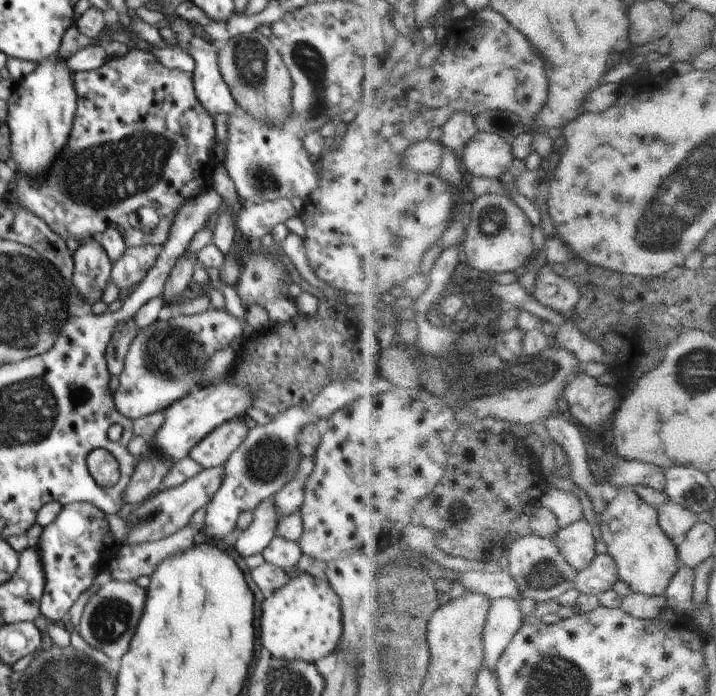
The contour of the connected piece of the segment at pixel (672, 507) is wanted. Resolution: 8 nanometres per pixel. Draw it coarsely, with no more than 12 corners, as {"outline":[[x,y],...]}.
{"outline":[[674,500],[658,507],[662,528],[679,547],[697,512]]}

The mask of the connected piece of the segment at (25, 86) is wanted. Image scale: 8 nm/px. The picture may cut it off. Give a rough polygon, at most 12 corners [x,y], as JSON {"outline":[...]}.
{"outline":[[54,55],[7,100],[10,163],[40,180],[68,144],[72,73]]}

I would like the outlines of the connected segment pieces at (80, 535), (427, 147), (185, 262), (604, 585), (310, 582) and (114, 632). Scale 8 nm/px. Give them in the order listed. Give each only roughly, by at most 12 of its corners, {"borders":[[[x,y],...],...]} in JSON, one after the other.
{"borders":[[[62,507],[39,537],[40,612],[63,624],[98,576],[110,526]],[[428,139],[406,152],[406,166],[434,174],[444,162],[442,140]],[[197,254],[176,260],[164,285],[166,305],[182,299],[193,280]],[[600,554],[579,572],[583,593],[600,596],[620,581],[617,560]],[[305,572],[264,599],[260,642],[314,664],[337,653],[341,602]],[[134,581],[108,582],[76,630],[110,659],[130,648],[147,600]]]}

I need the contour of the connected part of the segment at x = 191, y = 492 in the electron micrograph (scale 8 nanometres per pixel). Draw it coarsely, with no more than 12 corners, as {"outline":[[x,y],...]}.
{"outline":[[203,469],[127,516],[128,543],[158,541],[190,522],[224,482]]}

